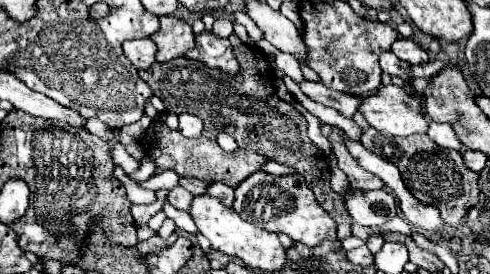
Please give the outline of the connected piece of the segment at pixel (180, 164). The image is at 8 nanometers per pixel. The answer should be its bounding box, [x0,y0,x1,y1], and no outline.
[142,120,266,188]

